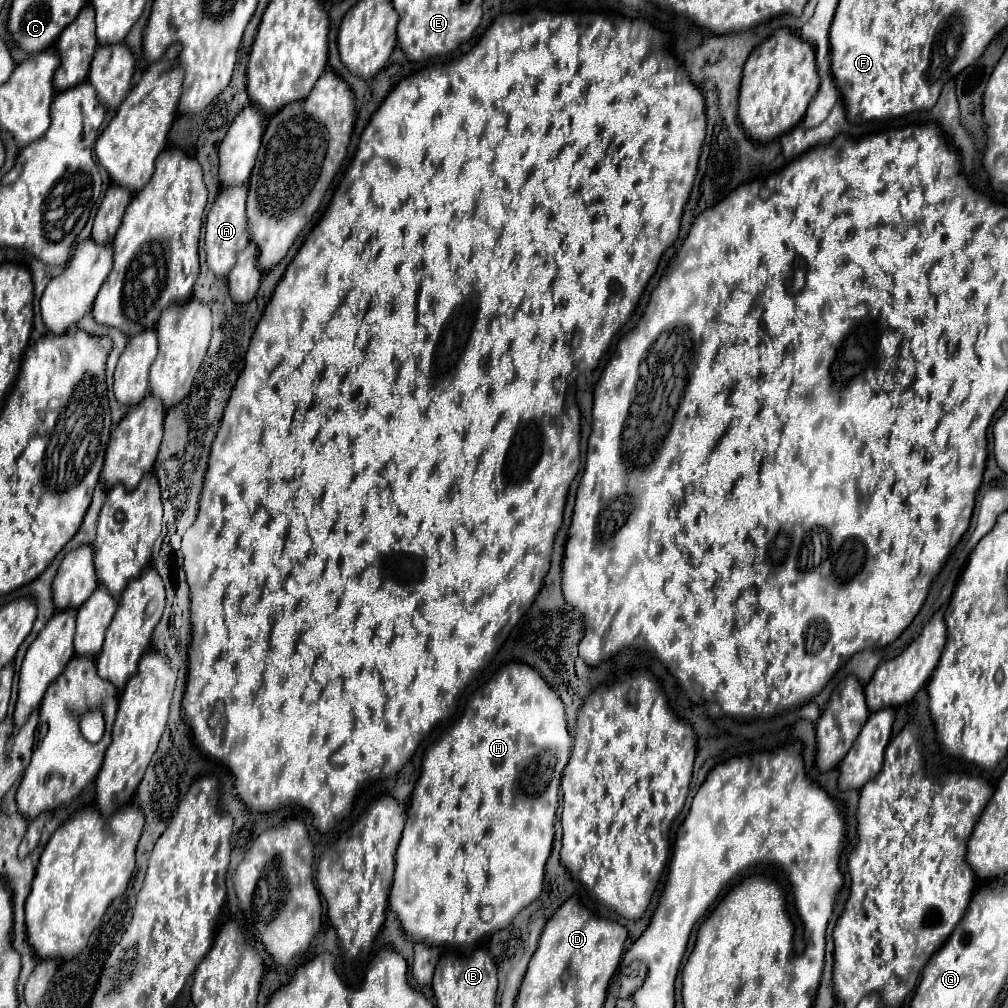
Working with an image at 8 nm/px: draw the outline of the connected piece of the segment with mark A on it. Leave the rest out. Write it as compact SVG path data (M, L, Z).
M246 185L222 187L208 217L206 217L206 235L204 235L204 239L206 239L206 263L216 277L226 277L234 265L236 253L244 251L244 247L250 243L246 199L248 199Z

